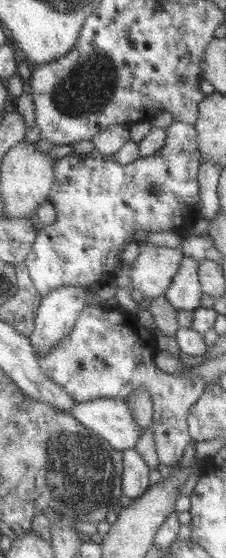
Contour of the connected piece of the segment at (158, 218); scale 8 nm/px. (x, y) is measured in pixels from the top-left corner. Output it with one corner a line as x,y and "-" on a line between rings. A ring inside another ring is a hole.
174,121
170,127
167,127
168,137
166,137
166,145
162,147
161,151
154,154
152,157
141,157
128,165
122,165
112,159
105,159
104,157
97,157
96,155
85,154
70,154
62,159
56,160
55,167
55,186
51,192
51,203
56,206
57,209
57,221
54,224
43,226
38,231
38,237
36,243
34,243
32,251
26,261
30,275
36,288
40,290
42,297
48,296
48,292
62,286
92,286
97,284
104,285
108,283
112,277
114,277
116,271
120,268
122,262
122,251
128,243
132,241
136,242
136,235
138,231
144,231
151,233
156,232
176,232
184,231
187,224
196,217
198,205
201,200
201,188
199,183
199,170
201,169
201,163
203,161
203,154
200,152
200,139
199,131
195,125
190,123
184,123
182,121

